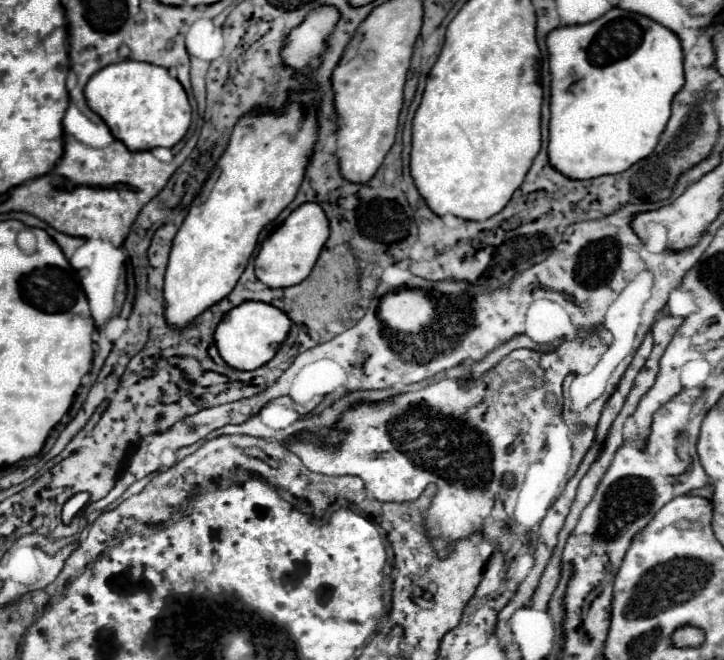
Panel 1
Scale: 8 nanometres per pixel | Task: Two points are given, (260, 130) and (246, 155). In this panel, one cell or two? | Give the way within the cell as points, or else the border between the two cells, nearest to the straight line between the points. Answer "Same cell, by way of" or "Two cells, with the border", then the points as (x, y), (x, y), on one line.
Same cell, by way of (250, 140)

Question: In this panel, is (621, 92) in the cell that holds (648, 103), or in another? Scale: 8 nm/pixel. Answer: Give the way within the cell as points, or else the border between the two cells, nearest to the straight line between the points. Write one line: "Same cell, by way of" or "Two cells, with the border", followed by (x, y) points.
Same cell, by way of (629, 101)

